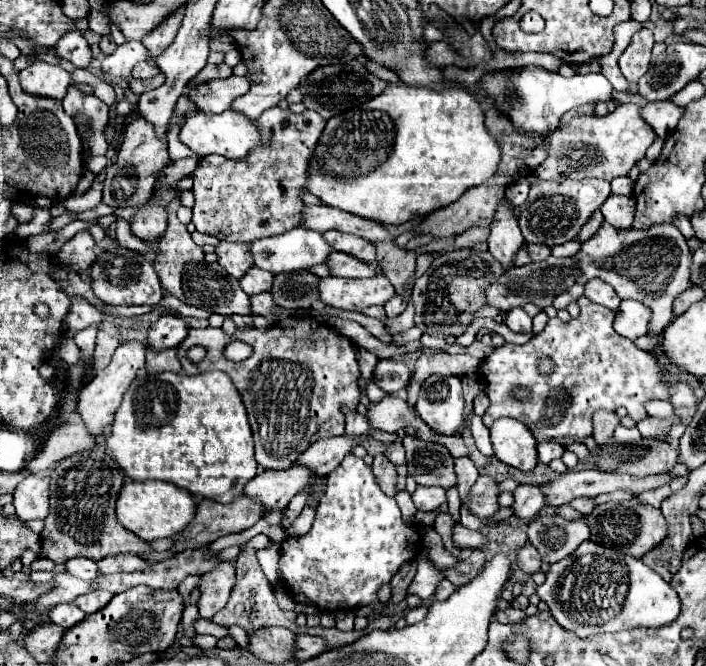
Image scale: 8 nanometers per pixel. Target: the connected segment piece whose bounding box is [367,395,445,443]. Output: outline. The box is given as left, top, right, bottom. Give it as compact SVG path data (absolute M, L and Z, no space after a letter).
M387 395L379 403L369 403L369 425L373 429L381 429L387 433L399 433L407 427L413 427L417 437L423 441L445 443L445 437L431 431L421 417L407 405L407 401L399 399L397 395Z

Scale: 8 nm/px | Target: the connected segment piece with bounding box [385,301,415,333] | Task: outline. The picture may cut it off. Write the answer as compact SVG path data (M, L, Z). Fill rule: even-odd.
M409 301L409 303L407 303L407 309L405 309L399 317L395 317L395 319L387 319L387 321L385 321L385 327L387 327L389 333L407 331L407 329L411 329L411 327L415 325L413 317L415 317L415 309L413 309L413 301Z

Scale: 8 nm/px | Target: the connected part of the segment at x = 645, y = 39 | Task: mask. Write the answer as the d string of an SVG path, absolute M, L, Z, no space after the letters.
M643 27L639 29L629 47L623 51L621 59L619 59L619 67L621 67L621 73L625 75L625 79L631 83L629 91L635 93L637 91L637 79L643 77L649 69L649 57L651 57L651 47L653 47L653 31Z

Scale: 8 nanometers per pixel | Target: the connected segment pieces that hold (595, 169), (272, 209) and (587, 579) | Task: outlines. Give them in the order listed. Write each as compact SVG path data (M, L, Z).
M617 105L617 109L605 117L579 117L573 119L571 123L567 123L567 127L559 127L551 139L549 139L549 157L535 169L535 175L539 179L585 179L585 177L601 177L611 181L613 177L619 175L627 175L629 169L645 157L647 147L655 141L655 133L653 129L649 129L649 123L641 117L641 109L639 105Z
M273 107L257 119L263 133L261 147L249 157L233 161L221 155L203 157L193 171L193 225L199 233L221 235L223 241L253 243L301 225L303 195L309 175L309 157L325 129L325 119L315 111L293 115L289 109Z
M585 541L575 553L553 563L545 583L537 587L537 595L549 605L555 621L577 637L617 633L635 627L659 629L671 625L681 613L677 591L661 579L659 573L641 559L627 557L593 541Z

